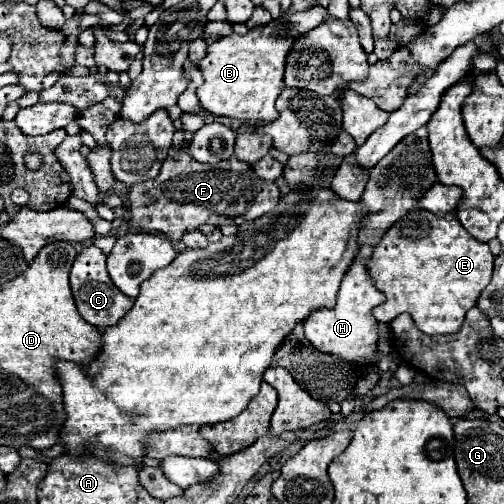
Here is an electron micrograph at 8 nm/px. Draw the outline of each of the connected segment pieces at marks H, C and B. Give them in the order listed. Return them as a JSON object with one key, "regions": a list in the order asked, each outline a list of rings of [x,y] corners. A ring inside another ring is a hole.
{"regions":[[[[360,258],[352,262],[348,272],[342,278],[338,290],[338,302],[334,308],[318,308],[304,320],[304,334],[310,344],[322,352],[336,354],[346,362],[356,362],[366,368],[366,362],[376,362],[376,320],[370,316],[372,308],[384,302],[384,294],[376,288],[374,280],[368,276],[366,266]]],[[[86,246],[76,256],[72,272],[70,272],[70,286],[72,286],[74,302],[78,306],[80,316],[96,328],[106,328],[108,324],[116,324],[116,320],[120,320],[124,316],[124,312],[128,312],[128,308],[132,308],[132,298],[124,296],[114,286],[114,282],[108,276],[108,270],[106,270],[106,254],[96,246]]],[[[312,6],[302,12],[282,14],[268,24],[254,26],[248,34],[230,34],[226,38],[218,38],[208,46],[206,56],[198,62],[200,72],[204,76],[204,84],[198,88],[200,104],[206,112],[218,116],[238,118],[244,124],[258,122],[266,124],[276,120],[278,110],[274,108],[276,98],[284,88],[284,70],[286,58],[294,46],[294,42],[304,36],[304,32],[314,30],[328,18],[328,10],[322,6]]]]}

